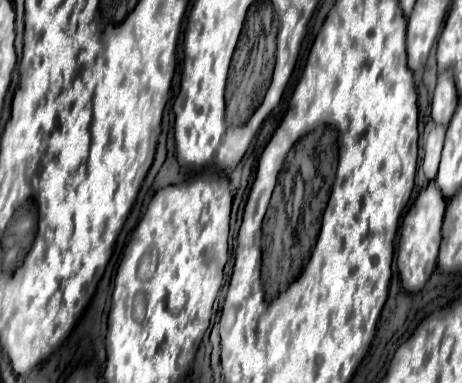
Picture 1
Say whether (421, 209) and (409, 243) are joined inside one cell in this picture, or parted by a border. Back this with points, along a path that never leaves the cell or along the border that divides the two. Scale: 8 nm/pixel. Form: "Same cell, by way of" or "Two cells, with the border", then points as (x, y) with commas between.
Same cell, by way of (412, 240)

